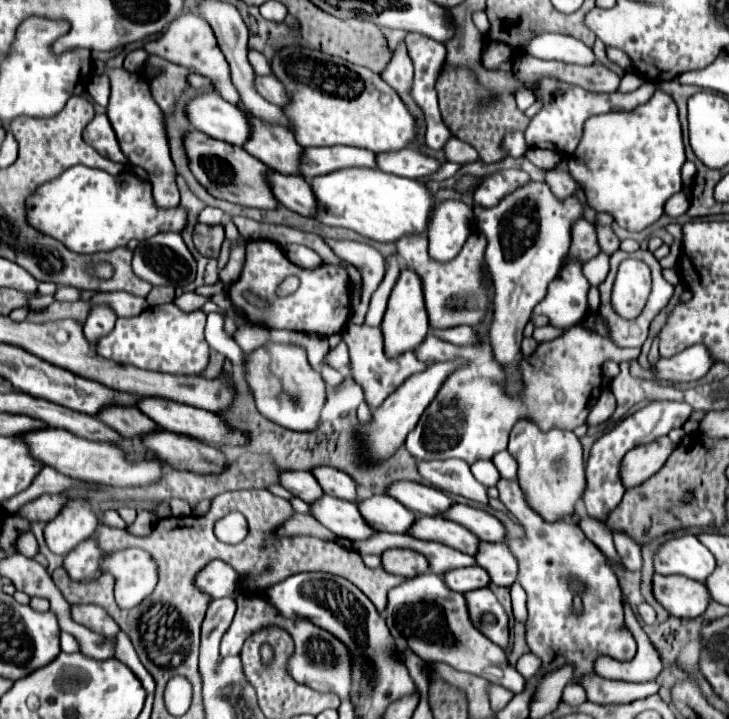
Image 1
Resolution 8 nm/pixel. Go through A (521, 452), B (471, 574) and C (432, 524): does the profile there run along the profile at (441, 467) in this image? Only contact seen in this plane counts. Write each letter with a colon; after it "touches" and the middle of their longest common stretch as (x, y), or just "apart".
A: apart
B: apart
C: apart

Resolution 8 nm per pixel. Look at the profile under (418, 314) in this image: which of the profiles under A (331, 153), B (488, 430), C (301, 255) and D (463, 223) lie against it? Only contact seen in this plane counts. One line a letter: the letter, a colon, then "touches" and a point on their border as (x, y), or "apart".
A: apart
B: touches (422, 341)
C: apart
D: apart

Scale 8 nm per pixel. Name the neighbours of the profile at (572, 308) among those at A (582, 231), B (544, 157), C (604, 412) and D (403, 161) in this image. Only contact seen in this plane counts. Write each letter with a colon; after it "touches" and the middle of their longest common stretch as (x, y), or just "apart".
A: touches (576, 259)
B: apart
C: apart
D: apart

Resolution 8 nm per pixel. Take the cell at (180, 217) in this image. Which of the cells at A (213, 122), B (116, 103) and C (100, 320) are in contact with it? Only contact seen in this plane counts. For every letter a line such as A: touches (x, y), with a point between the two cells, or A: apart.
A: apart
B: touches (154, 200)
C: apart

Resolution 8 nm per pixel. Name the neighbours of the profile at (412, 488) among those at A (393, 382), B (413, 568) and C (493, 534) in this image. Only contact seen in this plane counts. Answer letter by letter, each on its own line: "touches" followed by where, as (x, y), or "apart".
A: apart
B: apart
C: touches (449, 509)

